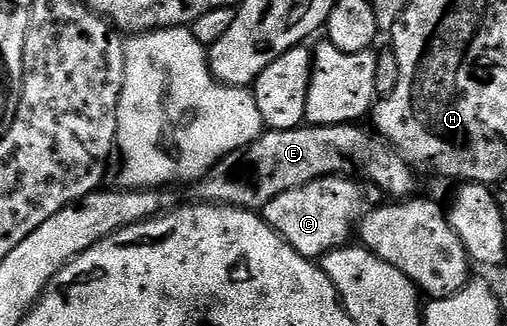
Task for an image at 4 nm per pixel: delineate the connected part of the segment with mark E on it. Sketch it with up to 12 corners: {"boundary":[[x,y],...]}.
{"boundary":[[359,123],[265,131],[204,177],[205,201],[262,210],[311,180],[413,195],[414,169]]}

